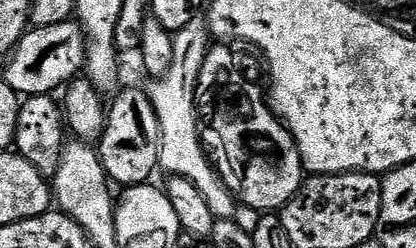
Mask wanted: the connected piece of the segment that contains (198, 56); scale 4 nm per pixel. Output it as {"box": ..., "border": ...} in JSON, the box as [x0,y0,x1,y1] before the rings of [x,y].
{"box":[149,20,233,216],"border":[[[196,20],[193,22],[190,22],[185,28],[181,28],[178,30],[178,32],[174,35],[172,46],[173,46],[173,58],[171,60],[171,63],[169,64],[167,71],[163,73],[162,78],[154,79],[150,84],[151,90],[149,89],[149,97],[151,100],[151,104],[153,106],[153,112],[155,113],[155,116],[157,118],[157,124],[159,125],[159,164],[158,169],[160,171],[162,170],[168,170],[166,173],[168,175],[177,177],[177,178],[184,178],[185,180],[189,180],[194,184],[197,189],[201,192],[201,196],[204,198],[204,200],[211,205],[211,212],[212,214],[216,216],[223,216],[228,213],[232,209],[233,206],[233,198],[232,195],[229,193],[226,186],[223,185],[220,177],[215,172],[215,167],[212,165],[212,163],[209,161],[209,154],[208,151],[205,149],[203,151],[203,146],[201,143],[199,143],[199,130],[201,131],[200,123],[197,121],[197,107],[195,105],[195,89],[197,88],[197,84],[199,83],[199,70],[203,66],[203,59],[207,57],[209,53],[209,45],[207,46],[207,42],[209,43],[209,35],[205,29],[204,23],[202,21]]]}

